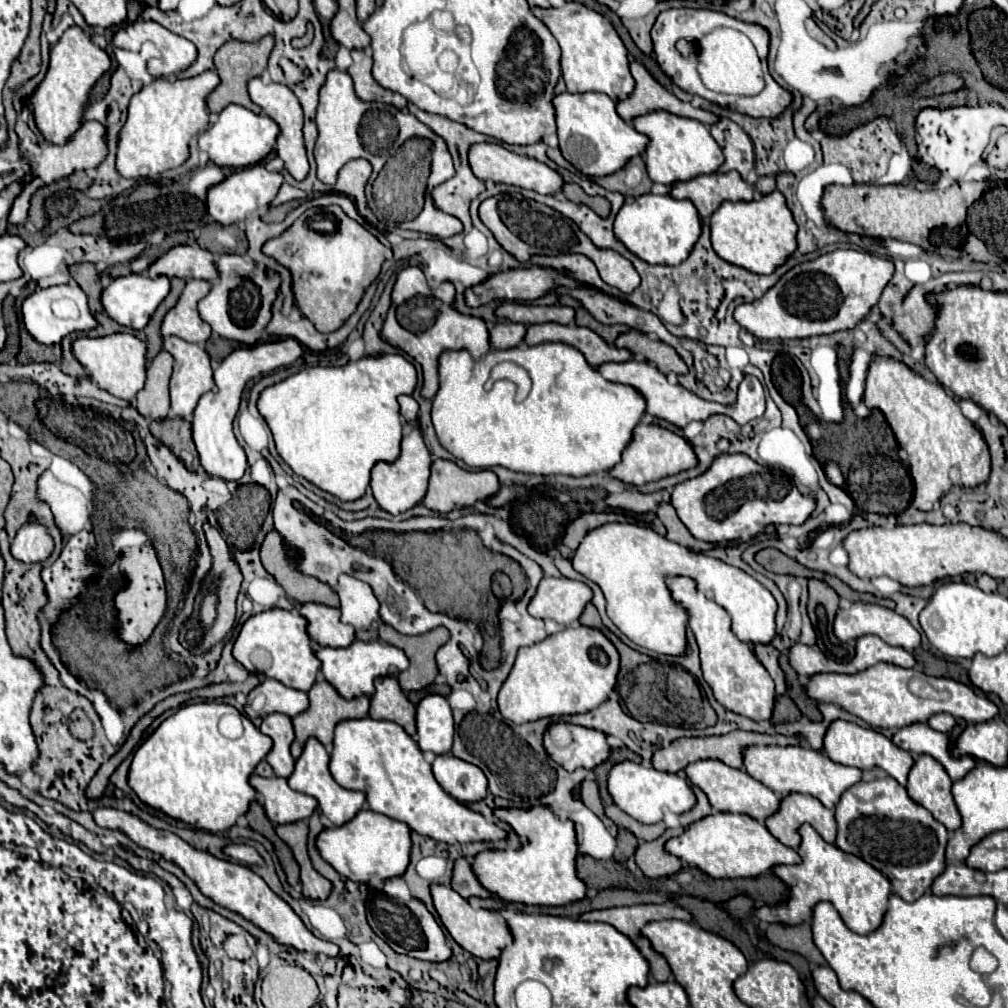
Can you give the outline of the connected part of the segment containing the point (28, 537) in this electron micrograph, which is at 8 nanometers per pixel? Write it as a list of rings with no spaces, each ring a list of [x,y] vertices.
[[[24,524],[12,540],[12,556],[24,564],[44,562],[54,548],[52,538],[40,524]]]

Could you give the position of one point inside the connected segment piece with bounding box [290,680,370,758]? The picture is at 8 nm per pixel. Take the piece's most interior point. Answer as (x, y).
(327, 707)

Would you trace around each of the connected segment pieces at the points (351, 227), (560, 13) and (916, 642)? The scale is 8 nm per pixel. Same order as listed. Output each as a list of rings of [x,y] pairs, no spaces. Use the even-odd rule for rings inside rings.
[[[328,206],[324,208],[324,212],[336,218],[334,232],[316,232],[312,228],[312,210],[308,210],[280,236],[270,238],[262,246],[262,252],[290,270],[294,302],[298,310],[316,326],[316,330],[334,332],[352,316],[364,290],[378,276],[382,262],[386,258],[392,258],[392,252],[386,246],[382,246],[380,240],[372,236],[364,226],[352,220],[340,206]],[[286,246],[294,252],[294,256],[284,254]],[[336,294],[338,294],[338,326],[336,326]]]
[[[566,2],[562,8],[534,6],[532,14],[548,26],[560,46],[560,70],[568,92],[602,92],[614,102],[632,92],[634,78],[628,70],[628,50],[604,16],[580,2]]]
[[[854,602],[848,610],[838,610],[834,620],[834,634],[846,642],[856,640],[864,634],[876,634],[886,640],[886,644],[898,644],[908,652],[914,652],[920,646],[920,634],[912,624],[878,604]]]

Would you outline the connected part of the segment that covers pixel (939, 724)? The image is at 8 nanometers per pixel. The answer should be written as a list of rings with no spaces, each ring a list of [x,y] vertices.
[[[934,714],[934,716],[928,720],[928,724],[930,724],[934,730],[938,730],[938,732],[950,732],[952,726],[956,724],[956,720],[954,720],[950,714]]]

